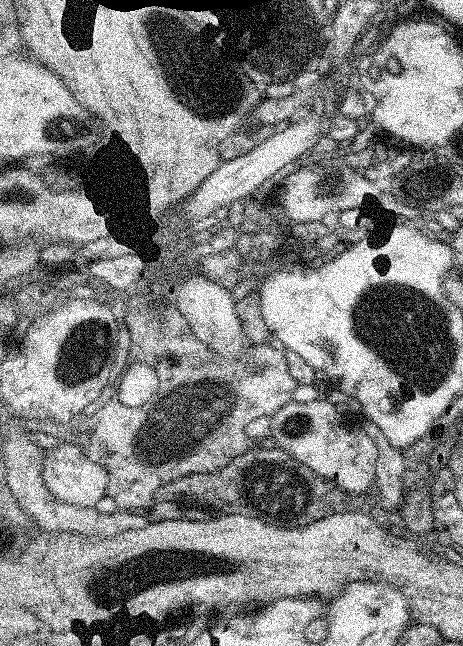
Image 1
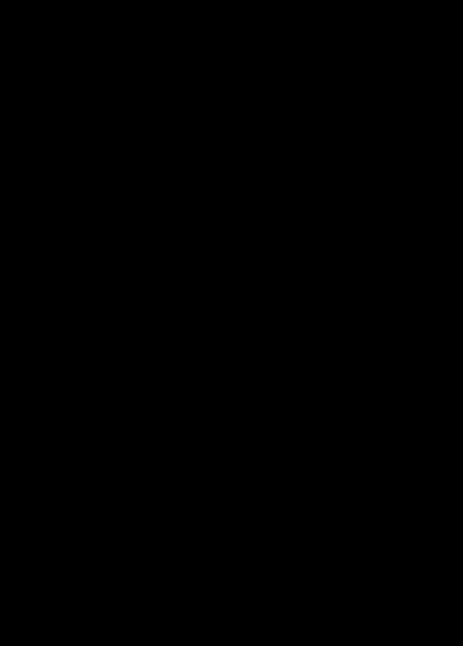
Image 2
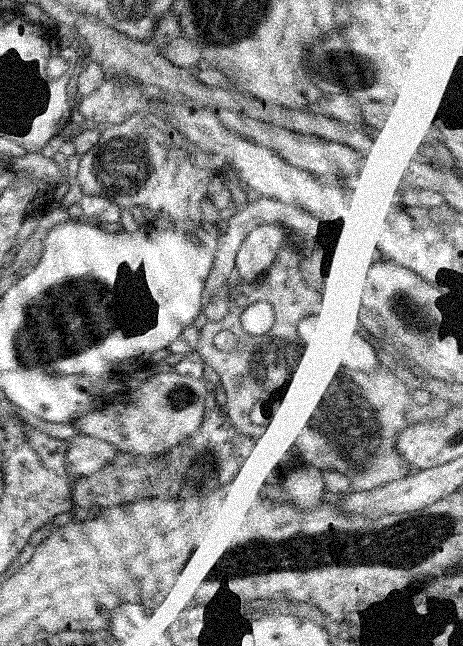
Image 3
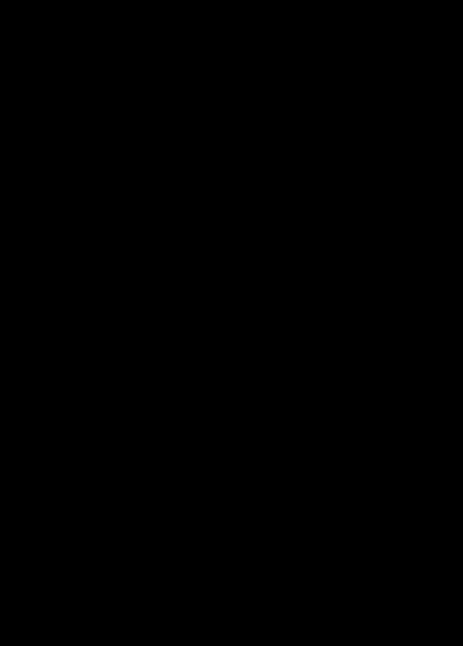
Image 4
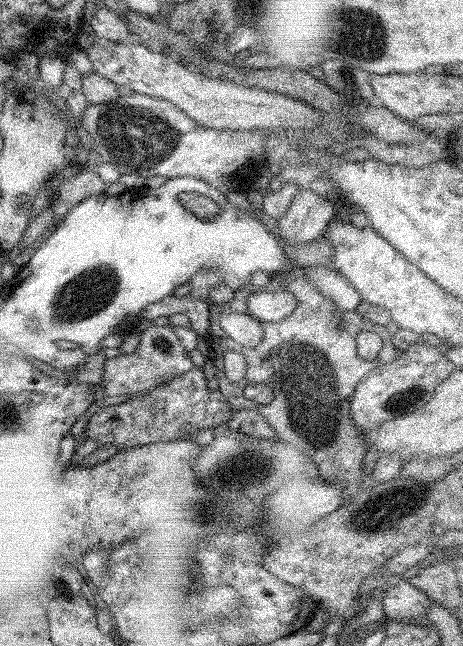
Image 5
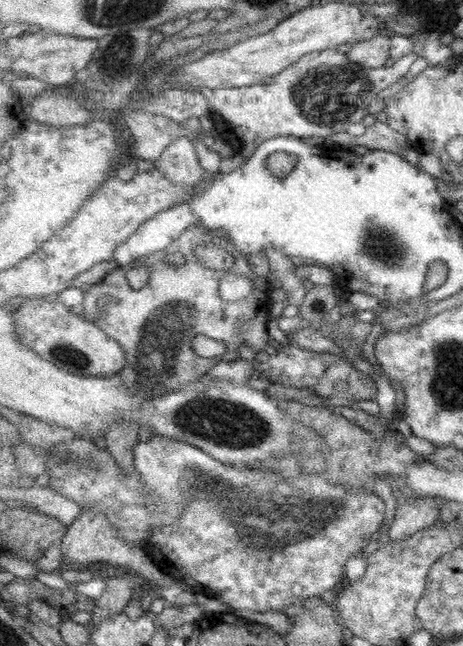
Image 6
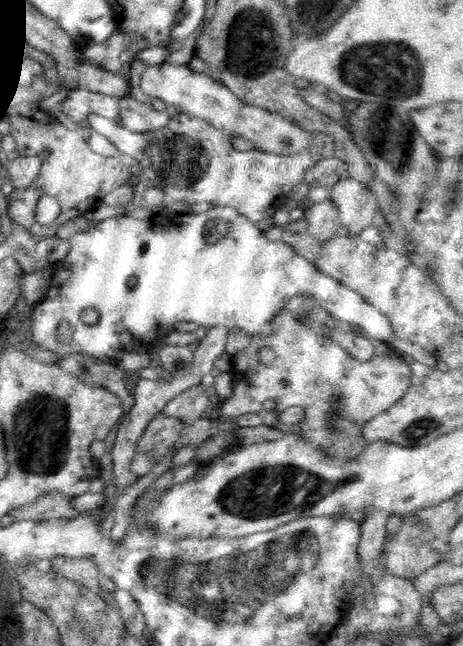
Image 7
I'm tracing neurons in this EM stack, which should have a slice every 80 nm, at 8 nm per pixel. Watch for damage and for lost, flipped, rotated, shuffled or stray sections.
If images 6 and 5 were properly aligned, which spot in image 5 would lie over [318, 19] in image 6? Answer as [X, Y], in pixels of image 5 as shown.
[158, 67]

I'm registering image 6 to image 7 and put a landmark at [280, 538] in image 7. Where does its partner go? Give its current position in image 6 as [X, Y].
[211, 469]

